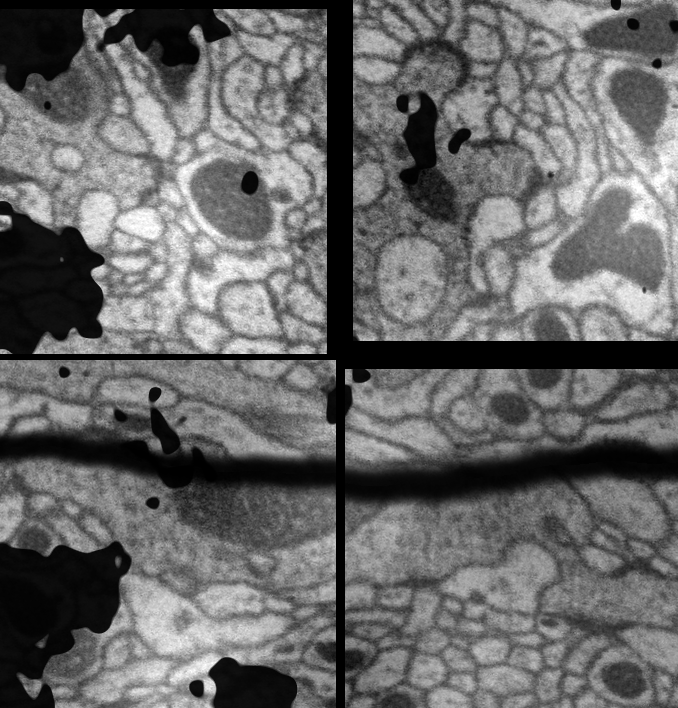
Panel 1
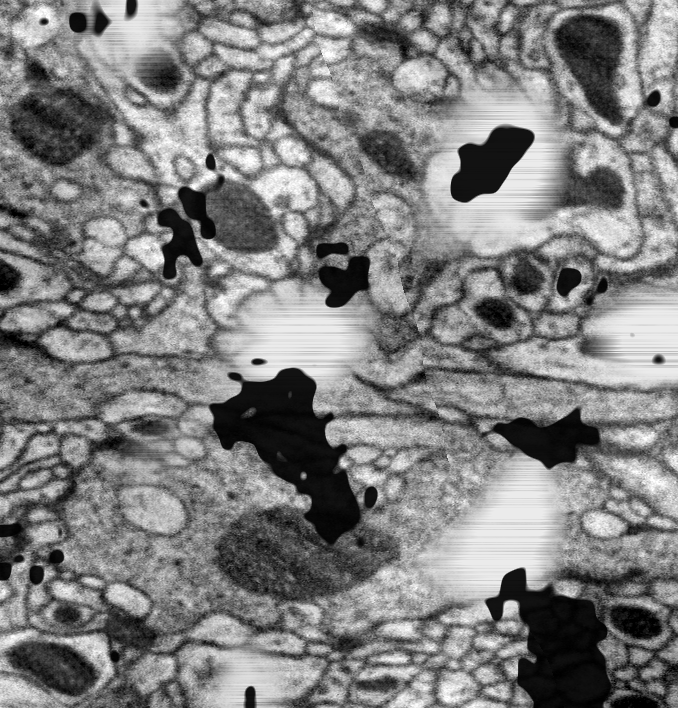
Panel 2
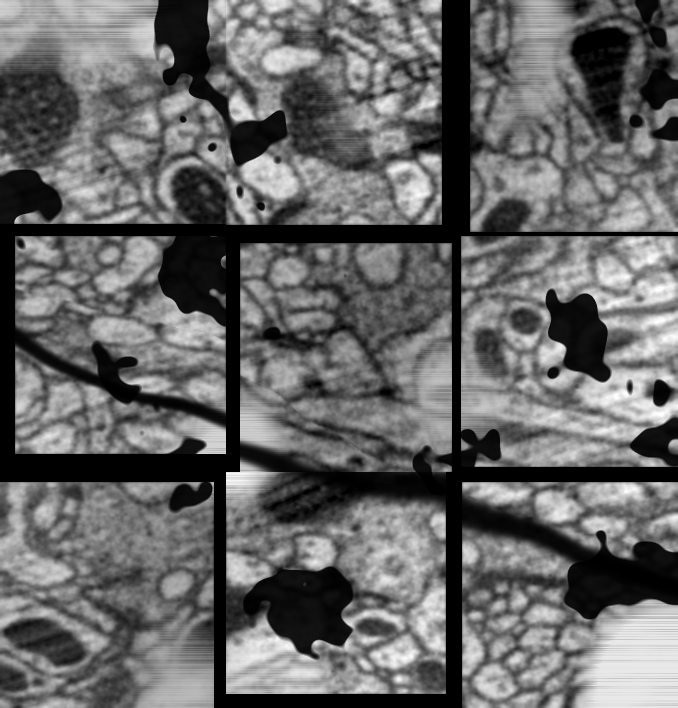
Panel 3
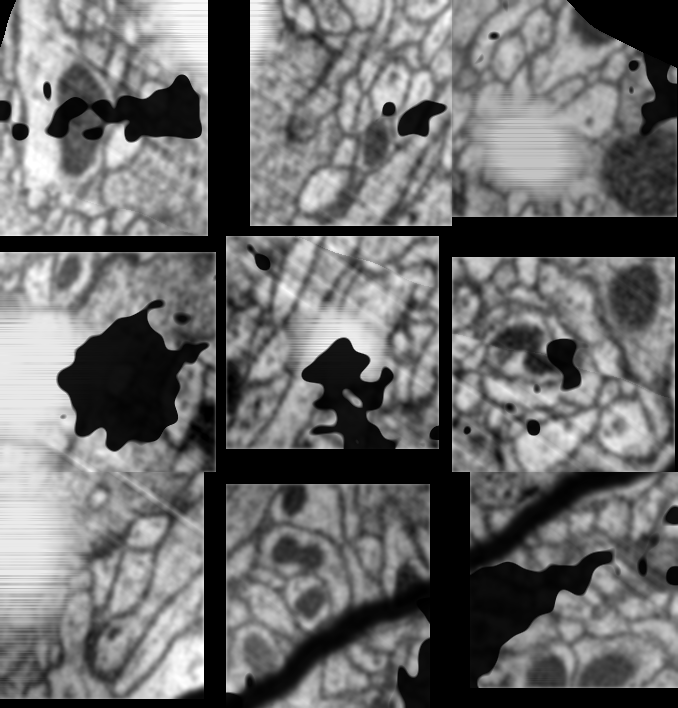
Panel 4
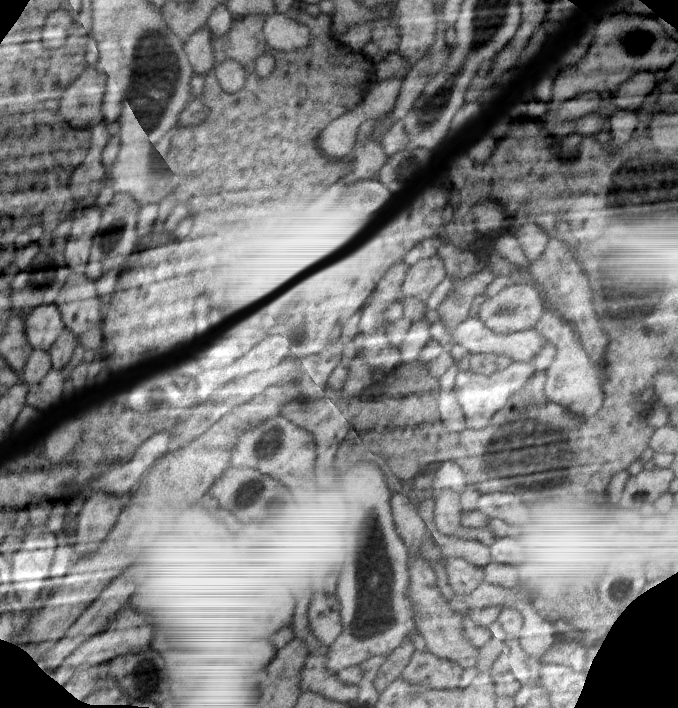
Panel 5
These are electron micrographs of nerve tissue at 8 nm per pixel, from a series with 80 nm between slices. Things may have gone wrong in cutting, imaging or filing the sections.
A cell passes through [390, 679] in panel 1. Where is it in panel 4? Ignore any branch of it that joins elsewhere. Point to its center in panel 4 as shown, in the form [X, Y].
[36, 282]

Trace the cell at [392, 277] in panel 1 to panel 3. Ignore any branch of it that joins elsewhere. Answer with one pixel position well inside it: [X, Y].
[379, 257]

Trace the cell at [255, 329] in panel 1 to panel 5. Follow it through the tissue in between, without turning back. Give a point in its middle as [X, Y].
[418, 282]

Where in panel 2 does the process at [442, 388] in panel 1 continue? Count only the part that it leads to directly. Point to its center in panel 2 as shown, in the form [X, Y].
[446, 289]

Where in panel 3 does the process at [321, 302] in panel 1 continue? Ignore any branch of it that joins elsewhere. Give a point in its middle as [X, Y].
[299, 299]

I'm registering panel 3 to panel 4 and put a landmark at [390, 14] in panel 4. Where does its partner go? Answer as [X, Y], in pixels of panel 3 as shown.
[56, 412]

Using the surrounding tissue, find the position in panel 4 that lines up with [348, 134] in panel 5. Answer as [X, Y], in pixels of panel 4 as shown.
[317, 123]

